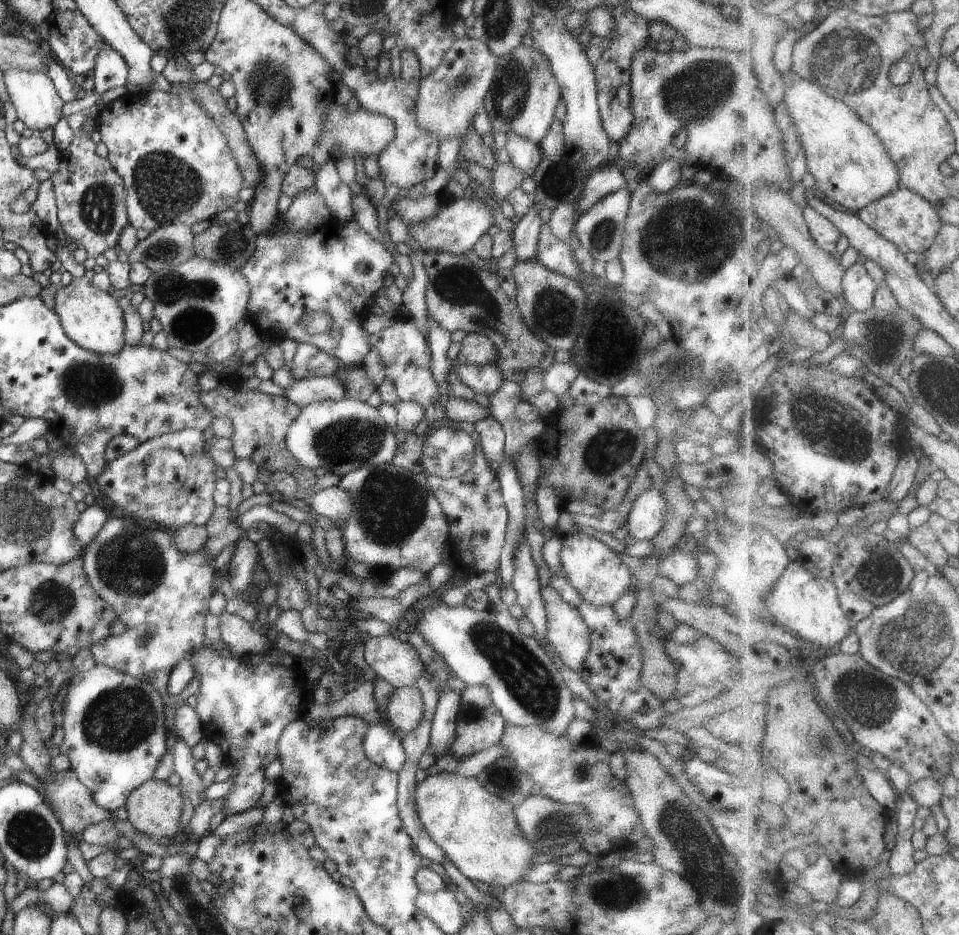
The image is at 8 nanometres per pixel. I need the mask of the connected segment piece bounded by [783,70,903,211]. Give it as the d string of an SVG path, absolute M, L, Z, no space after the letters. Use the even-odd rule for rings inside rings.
M796 70L783 75L787 84L786 101L789 102L792 116L795 116L803 143L807 148L811 174L816 178L816 185L820 190L834 202L852 210L862 211L877 200L902 189L903 176L899 164L871 124L868 124L855 109L851 109L849 104L830 96L824 90L824 86L817 81L803 77Z

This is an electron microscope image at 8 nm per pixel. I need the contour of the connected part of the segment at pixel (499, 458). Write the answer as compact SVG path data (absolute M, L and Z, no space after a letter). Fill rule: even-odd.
M492 416L479 419L477 430L484 448L484 456L490 468L496 472L504 458L505 432L502 425Z

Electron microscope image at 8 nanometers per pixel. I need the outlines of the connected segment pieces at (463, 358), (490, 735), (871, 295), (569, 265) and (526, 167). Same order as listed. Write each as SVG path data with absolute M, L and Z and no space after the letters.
M468 333L461 342L456 364L489 365L496 364L498 354L494 343L478 333Z
M484 685L467 686L461 694L461 707L456 721L456 738L451 744L450 753L458 758L464 758L500 744L505 724L505 718L492 702L489 688Z
M862 259L852 265L846 273L843 300L851 310L870 311L875 306L880 287L868 272L868 268L864 266L864 259Z
M544 223L541 226L537 238L537 253L535 260L543 264L548 270L570 277L571 279L580 276L578 262L568 242L560 240L552 234L550 225Z
M514 133L507 134L505 148L510 157L510 162L520 168L526 178L534 174L538 163L543 157L538 144L528 137Z

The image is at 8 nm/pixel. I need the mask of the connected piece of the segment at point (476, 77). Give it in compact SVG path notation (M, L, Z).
M454 39L441 63L425 76L418 87L417 121L439 138L458 136L460 145L469 126L473 126L476 108L483 104L488 89L494 84L497 56L481 40Z

